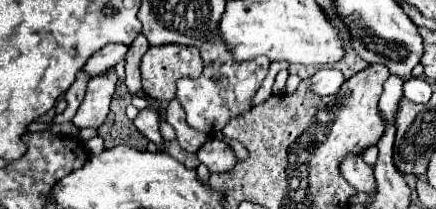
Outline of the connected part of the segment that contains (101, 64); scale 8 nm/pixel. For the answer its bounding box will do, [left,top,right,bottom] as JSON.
[84,45,130,77]

